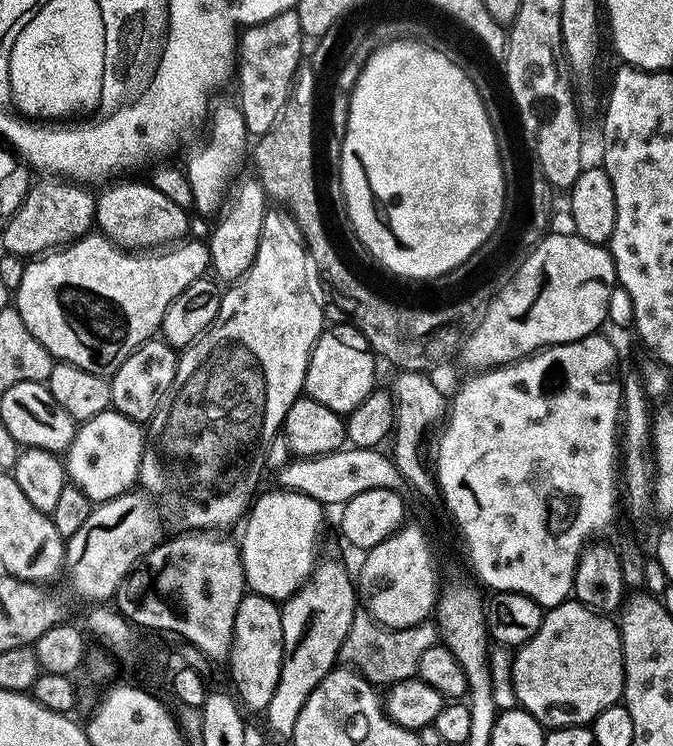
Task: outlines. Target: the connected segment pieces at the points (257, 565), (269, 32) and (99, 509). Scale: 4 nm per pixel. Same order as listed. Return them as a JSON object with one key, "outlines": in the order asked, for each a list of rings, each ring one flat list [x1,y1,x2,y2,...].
{"outlines":[[[275,490,268,492,264,497,253,503,244,528,242,539,242,555,244,558,244,578,247,587,257,596,264,596,268,600,286,602,290,597,299,594,312,573,316,571,321,559,320,539,324,536,325,505,314,502,314,498,306,498,306,494]],[[299,11,278,14,261,25,249,27,238,44,240,60,240,100,238,107,244,115,249,137,259,138,270,134,283,111,286,110,292,92,292,83,300,64,305,63,304,44]],[[129,494,119,496,117,500,111,500,108,504,93,507,90,514,90,522,74,534,74,538,66,544,66,576,72,579,72,588,84,600,96,600,92,602,112,602,116,599,116,591,126,582,126,578,132,575,140,567,142,561,153,550,159,548,162,543,160,536,160,516,152,505,153,497,148,494]]]}

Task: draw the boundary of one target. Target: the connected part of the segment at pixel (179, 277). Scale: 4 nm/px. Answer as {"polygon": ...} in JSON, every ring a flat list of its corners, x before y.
{"polygon":[[89,234,84,239,77,240,74,244,69,244,66,248,33,259,26,267,26,278,22,278,22,286,14,294,15,299,20,299,20,301,15,301,14,307,22,314,22,322,26,322,26,326,30,326,30,334,34,334,34,338,38,338,38,342,42,342,42,346,46,346,46,350,57,361,73,364,87,372,98,372,101,374,115,373,134,354,136,349,142,347,148,340,157,339,158,333,164,327,164,319,168,313,169,306,183,292,190,290,190,286,194,286,194,282,205,279,209,275,212,267,211,247,205,241,203,244,200,240,191,240,177,243,167,250,161,251,161,256,140,256,144,254,129,254,123,247,114,246,113,241,107,235]]}

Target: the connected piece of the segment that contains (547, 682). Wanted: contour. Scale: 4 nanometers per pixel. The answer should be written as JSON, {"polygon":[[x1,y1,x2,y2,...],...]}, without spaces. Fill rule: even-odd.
{"polygon":[[569,602,559,604,557,608,551,609,544,617,544,625,515,653,514,656,514,690,516,691,516,703,521,709,530,713,548,730,553,728,565,728,566,726,592,725,606,710,610,710,614,705,621,703,624,698,624,643,620,640,621,629,612,625,613,621,607,616,602,616,598,612,592,612,586,606]]}

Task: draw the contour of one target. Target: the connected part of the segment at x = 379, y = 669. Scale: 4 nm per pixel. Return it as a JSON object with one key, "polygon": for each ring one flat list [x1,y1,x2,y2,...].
{"polygon":[[360,614,357,615,354,626,346,638,344,649,340,651,340,659,345,665,361,672,372,684,391,686,398,682,417,679,420,675,422,654,437,647,441,640,440,629,432,622,396,632,393,628,383,628,372,616]]}

